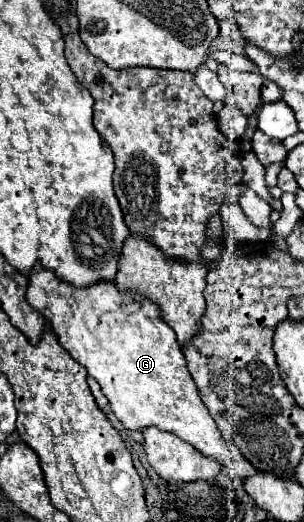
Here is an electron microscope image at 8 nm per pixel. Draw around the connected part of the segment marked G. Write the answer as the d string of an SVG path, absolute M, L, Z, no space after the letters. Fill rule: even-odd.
M35 264L29 274L27 302L49 320L59 344L99 382L113 414L127 430L155 426L173 432L241 480L259 472L239 454L237 446L219 434L219 426L215 426L207 406L203 406L187 370L187 360L183 360L175 332L163 322L157 304L137 294L119 294L111 282L73 288L51 270L41 268L41 264Z

